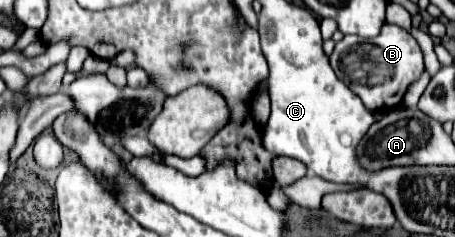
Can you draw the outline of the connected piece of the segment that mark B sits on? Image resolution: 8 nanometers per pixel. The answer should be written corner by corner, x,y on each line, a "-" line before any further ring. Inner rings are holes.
385,24
377,38
361,38
355,34
343,36
329,56
331,68
369,110
391,110
401,104
403,94
411,82
423,72
423,54
417,40
399,26

